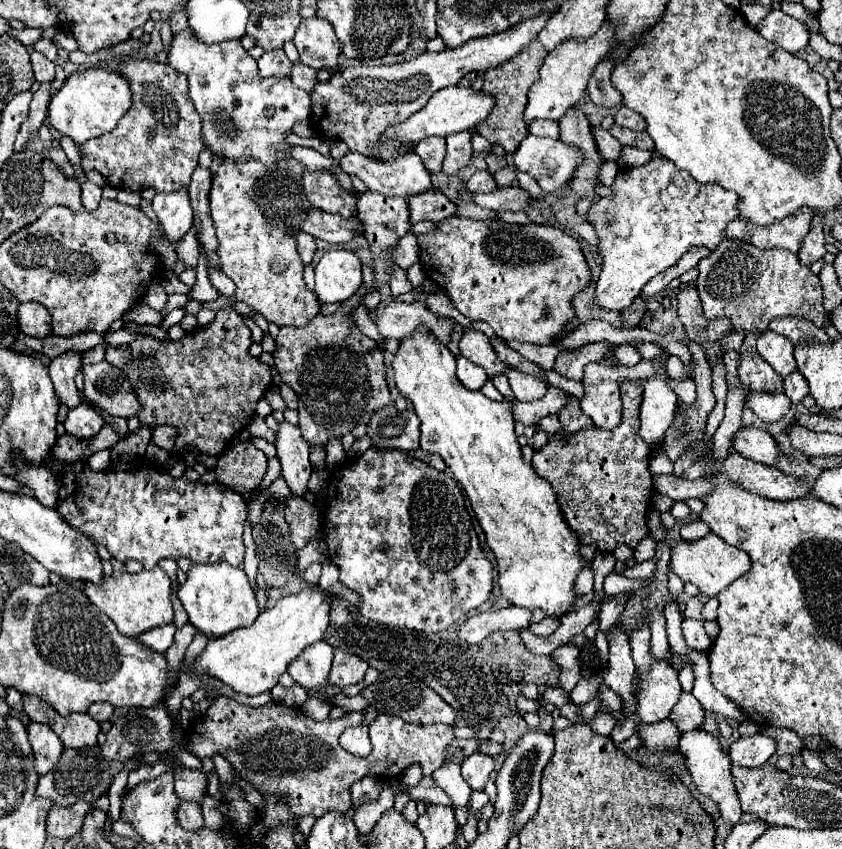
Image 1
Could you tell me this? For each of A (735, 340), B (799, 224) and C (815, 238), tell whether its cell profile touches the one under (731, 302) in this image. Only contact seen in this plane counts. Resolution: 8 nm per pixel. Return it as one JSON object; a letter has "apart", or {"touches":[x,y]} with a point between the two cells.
{"A":{"touches":[739,330]},"B":{"touches":[762,248]},"C":{"touches":[802,262]}}

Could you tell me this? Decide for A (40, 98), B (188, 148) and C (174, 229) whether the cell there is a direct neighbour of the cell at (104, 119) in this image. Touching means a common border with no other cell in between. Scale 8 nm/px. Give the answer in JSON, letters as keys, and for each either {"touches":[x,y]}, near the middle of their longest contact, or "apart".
{"A":{"touches":[46,108]},"B":{"touches":[123,115]},"C":"apart"}

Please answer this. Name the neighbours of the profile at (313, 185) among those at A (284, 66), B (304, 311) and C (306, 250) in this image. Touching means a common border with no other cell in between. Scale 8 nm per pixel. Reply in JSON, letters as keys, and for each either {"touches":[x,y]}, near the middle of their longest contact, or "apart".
{"A":"apart","B":{"touches":[303,188]},"C":"apart"}

